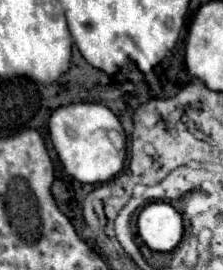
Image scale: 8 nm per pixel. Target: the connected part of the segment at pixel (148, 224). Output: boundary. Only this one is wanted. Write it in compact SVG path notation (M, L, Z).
M151 202L137 216L141 240L157 252L173 250L183 236L181 214L167 202Z

